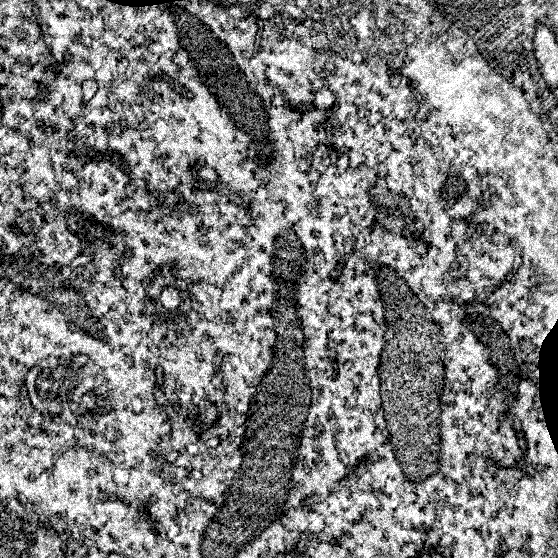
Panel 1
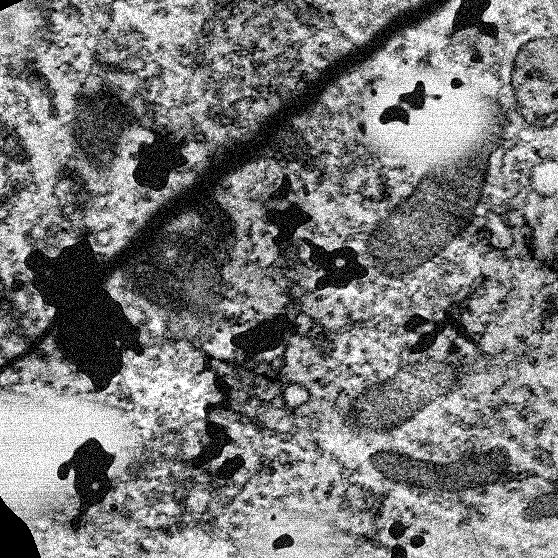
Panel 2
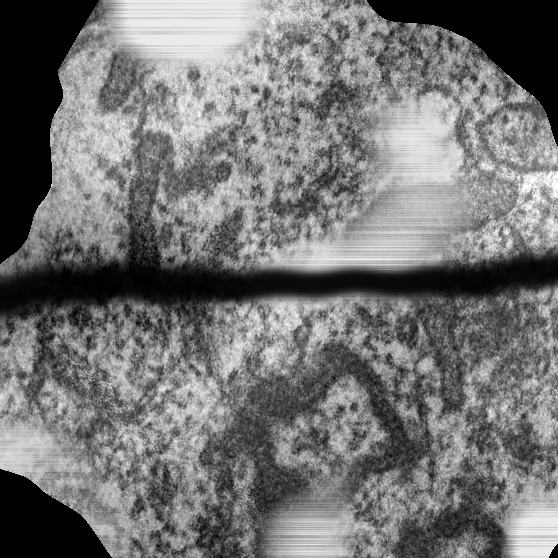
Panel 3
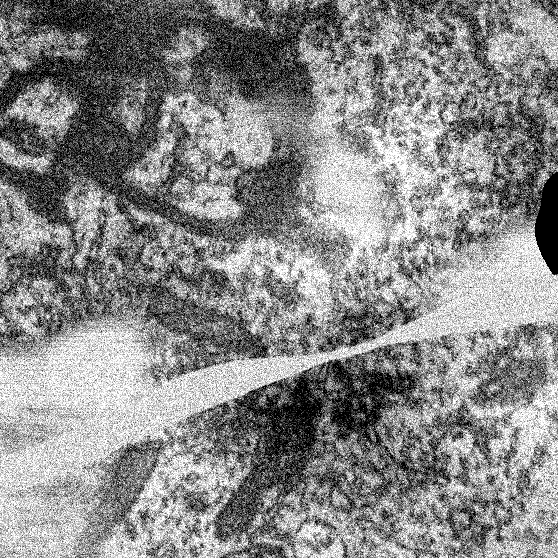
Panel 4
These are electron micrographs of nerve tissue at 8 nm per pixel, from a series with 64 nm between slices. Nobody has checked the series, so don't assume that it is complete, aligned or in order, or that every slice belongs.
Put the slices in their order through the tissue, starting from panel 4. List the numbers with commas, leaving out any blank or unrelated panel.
4, 3, 2, 1

